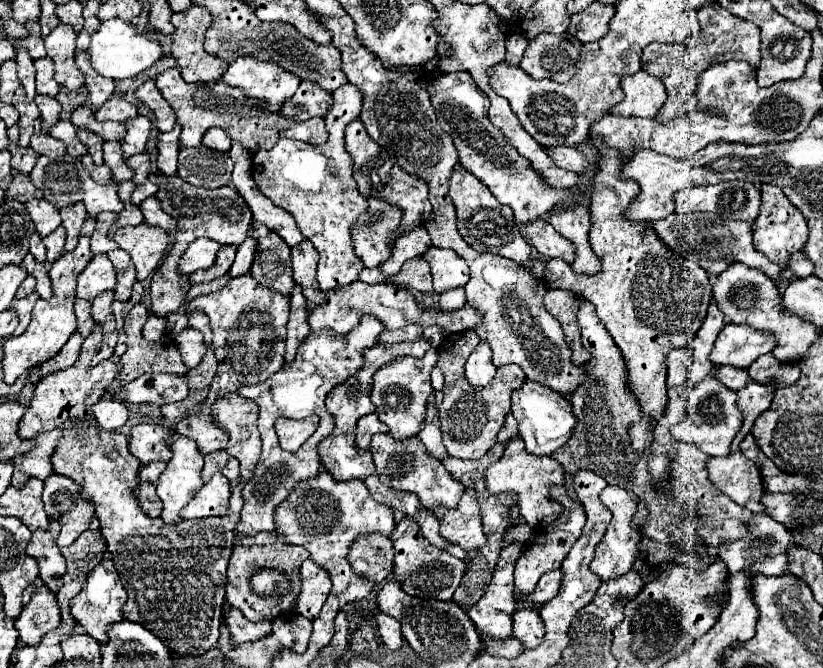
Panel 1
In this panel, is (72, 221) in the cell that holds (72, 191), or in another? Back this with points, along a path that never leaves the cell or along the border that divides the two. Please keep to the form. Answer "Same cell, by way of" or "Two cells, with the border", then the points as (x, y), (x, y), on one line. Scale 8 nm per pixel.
Two cells, with the border (59, 209), (64, 207), (71, 207), (71, 204), (76, 204), (78, 203), (78, 201), (83, 201), (85, 208), (87, 209), (88, 215)

